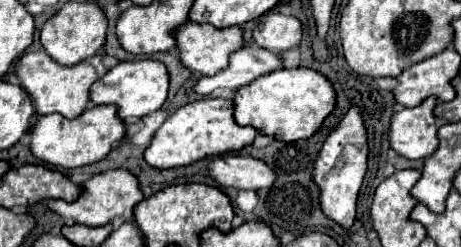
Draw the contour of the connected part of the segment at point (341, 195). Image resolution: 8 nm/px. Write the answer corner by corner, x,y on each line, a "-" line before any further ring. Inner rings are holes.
351,107
347,115
341,119
341,123
333,129
333,133
325,139
325,145
317,157
313,179
321,189
321,207
323,213
349,229
355,221
355,207
357,207
357,195
363,183
363,177
367,173
367,129
365,119
359,107

